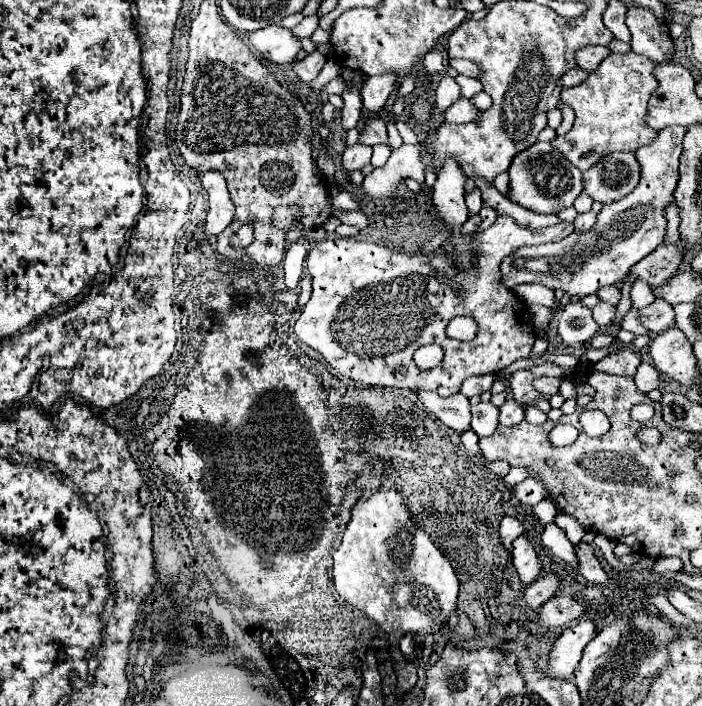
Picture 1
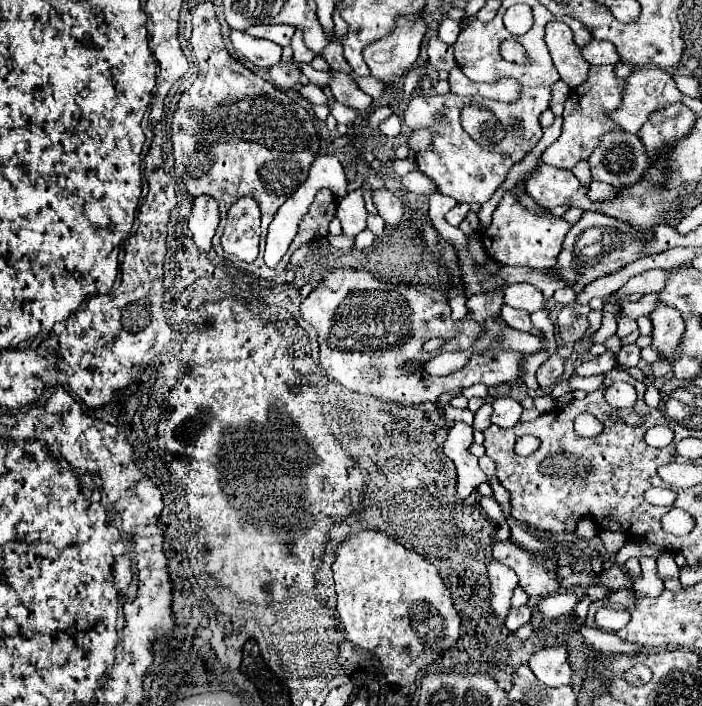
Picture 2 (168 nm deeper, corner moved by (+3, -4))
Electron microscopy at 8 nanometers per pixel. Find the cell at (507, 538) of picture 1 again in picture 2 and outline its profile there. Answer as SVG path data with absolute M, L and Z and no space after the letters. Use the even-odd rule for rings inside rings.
M489 561L487 573L491 579L491 609L495 611L497 619L503 621L511 607L511 593L517 585L517 575L511 567L503 565L501 561Z

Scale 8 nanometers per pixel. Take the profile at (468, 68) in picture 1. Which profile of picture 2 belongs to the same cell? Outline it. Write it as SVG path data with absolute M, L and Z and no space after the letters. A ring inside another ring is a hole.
M439 37L429 39L427 55L429 55L429 63L433 65L433 69L445 69L445 71L451 71L453 67L457 67L457 61L455 61L453 51L451 51L449 45L445 45Z

